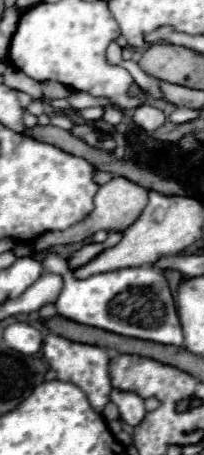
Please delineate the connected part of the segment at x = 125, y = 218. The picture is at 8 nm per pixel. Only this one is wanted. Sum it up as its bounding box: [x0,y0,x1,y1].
[35,177,149,251]

